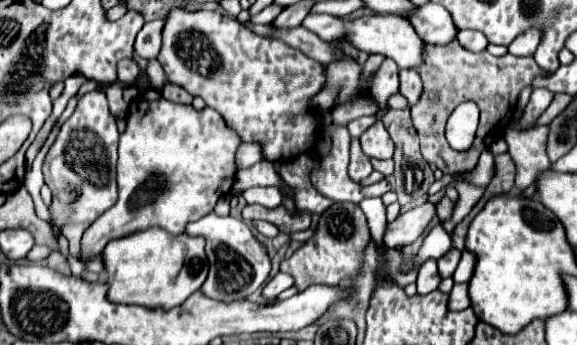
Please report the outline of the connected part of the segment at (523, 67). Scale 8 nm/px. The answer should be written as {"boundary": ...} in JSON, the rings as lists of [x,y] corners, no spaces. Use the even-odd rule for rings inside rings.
{"boundary":[[[457,41],[449,45],[427,45],[425,47],[425,63],[419,69],[423,79],[423,95],[417,105],[411,107],[411,119],[421,139],[421,153],[423,159],[431,165],[437,165],[439,171],[445,175],[469,171],[475,167],[481,151],[489,149],[489,145],[505,135],[509,121],[515,111],[515,103],[523,87],[533,85],[533,79],[547,77],[545,71],[541,71],[533,57],[515,57],[515,55],[503,55],[493,57],[489,51],[471,53],[463,49]],[[463,101],[475,101],[481,109],[481,121],[477,129],[477,137],[467,151],[455,151],[449,147],[445,139],[445,123],[455,105]]]}

